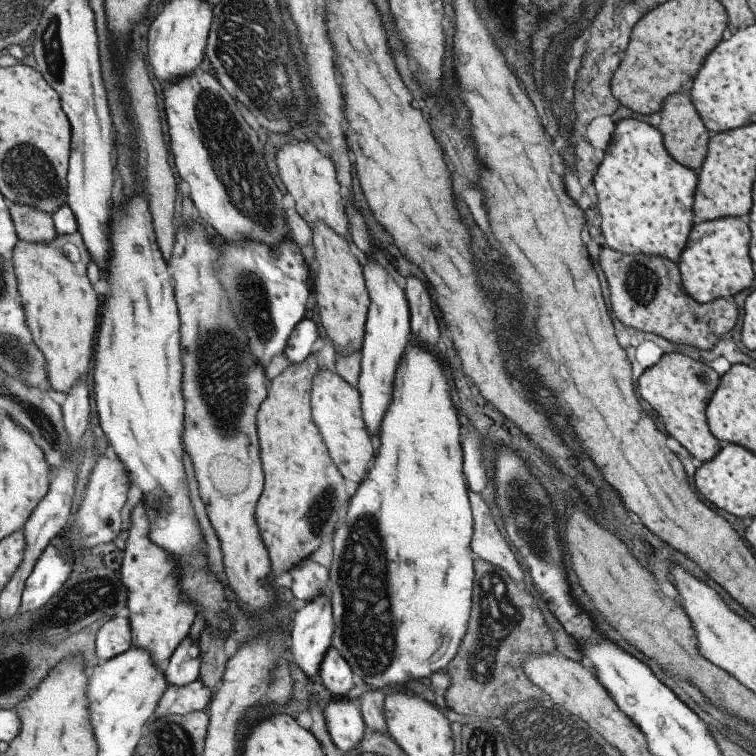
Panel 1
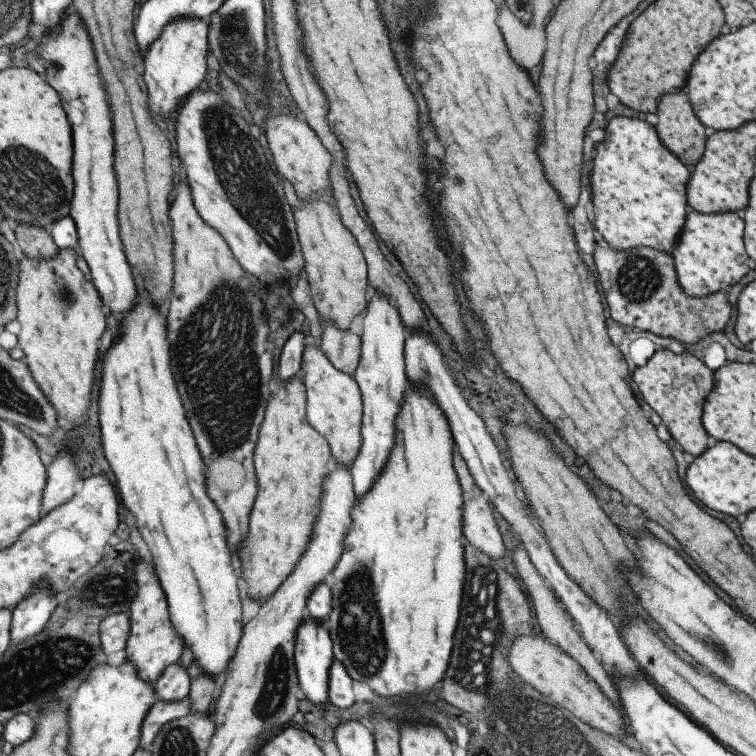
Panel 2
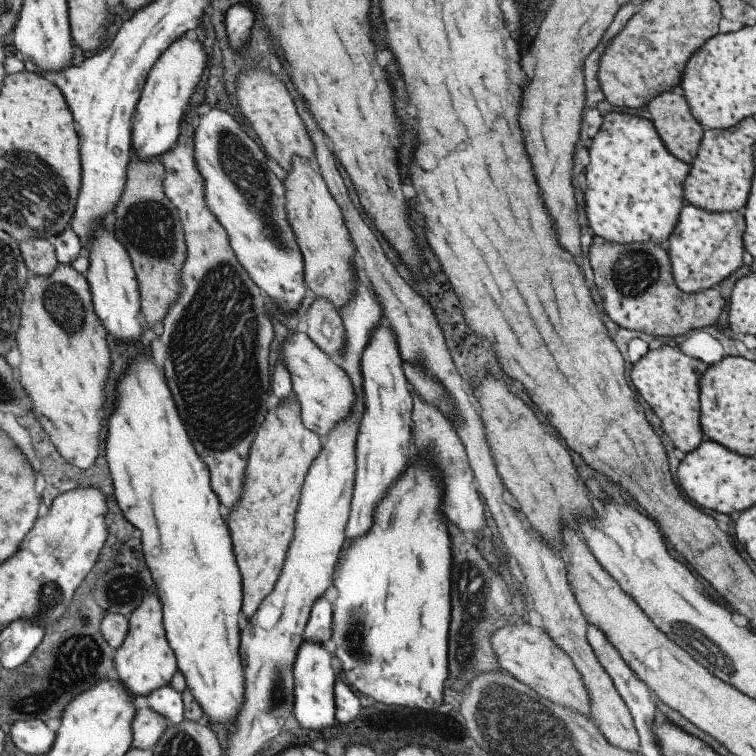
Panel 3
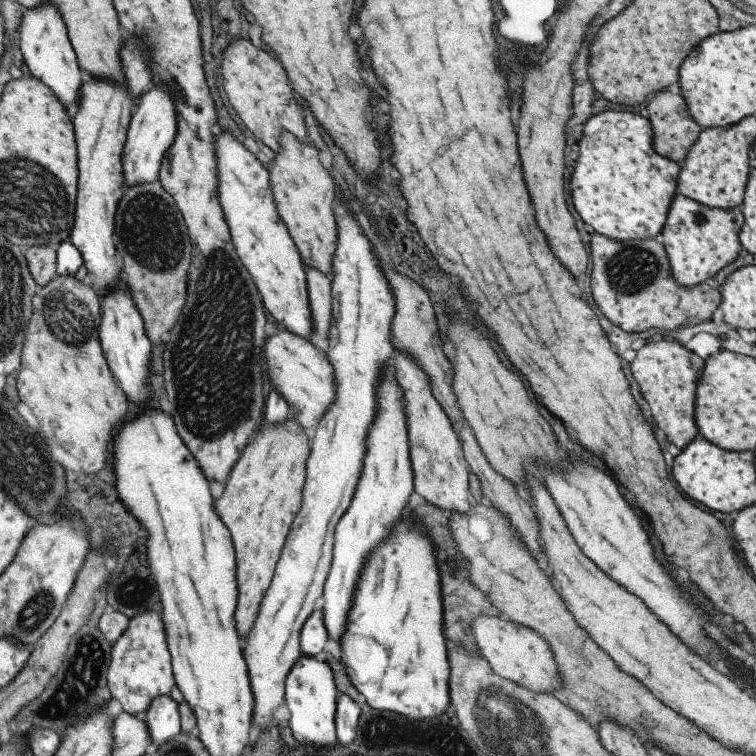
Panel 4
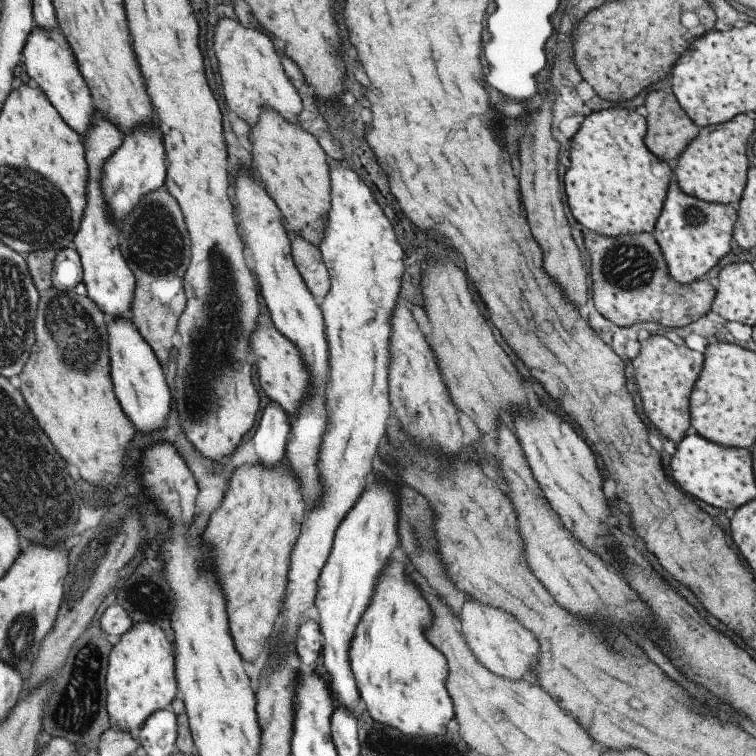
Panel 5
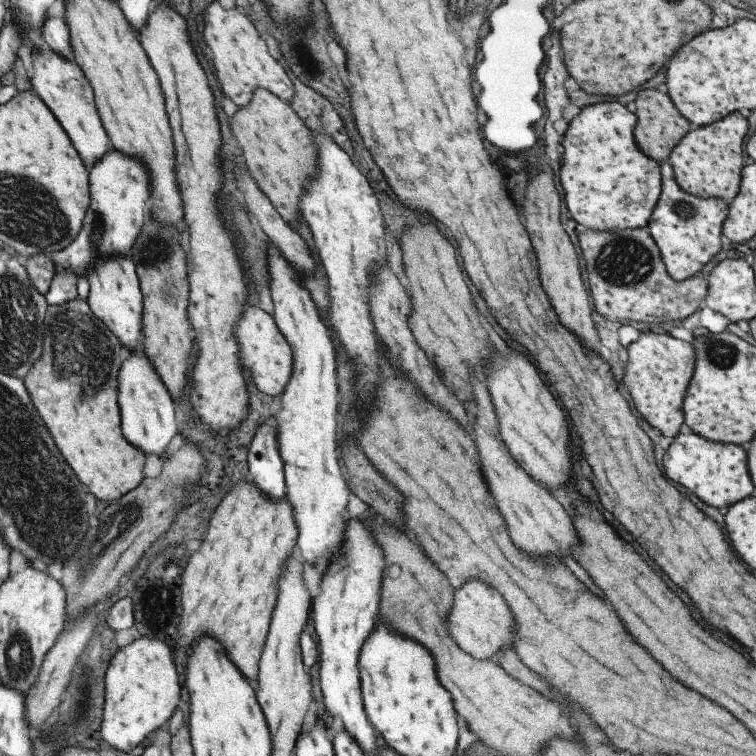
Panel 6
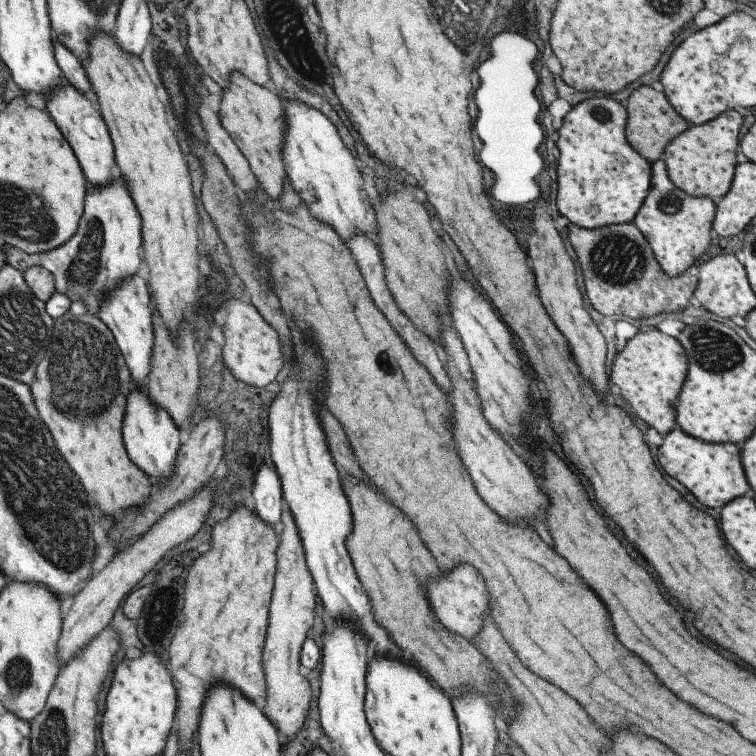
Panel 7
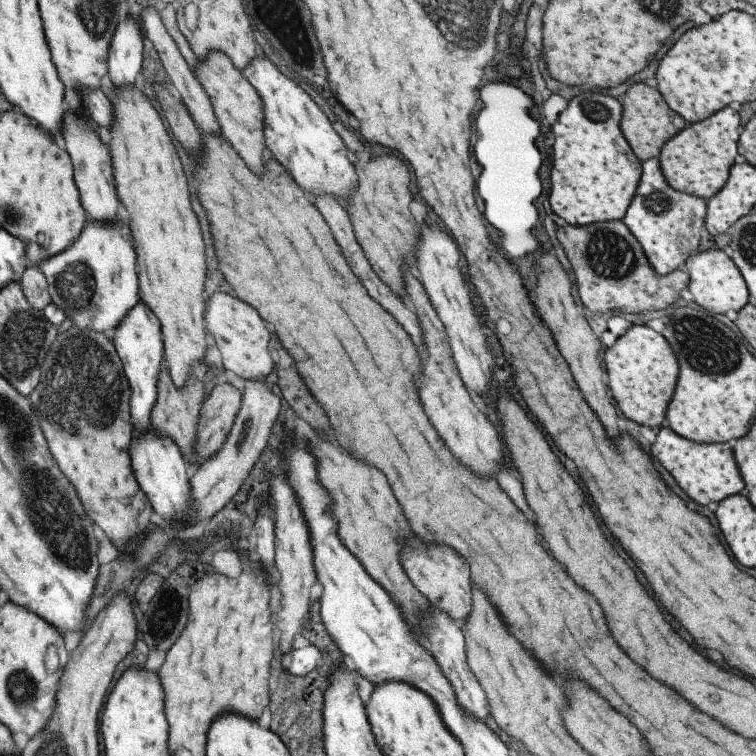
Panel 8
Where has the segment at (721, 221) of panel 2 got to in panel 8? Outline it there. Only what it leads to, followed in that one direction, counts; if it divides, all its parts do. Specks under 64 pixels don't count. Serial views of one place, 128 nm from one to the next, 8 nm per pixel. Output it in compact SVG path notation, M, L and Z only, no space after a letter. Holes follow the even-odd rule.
M658 158L643 161L641 166L639 184L621 221L640 244L651 268L657 274L666 275L682 268L687 258L696 252L699 230L706 215L706 201L673 190L663 178Z

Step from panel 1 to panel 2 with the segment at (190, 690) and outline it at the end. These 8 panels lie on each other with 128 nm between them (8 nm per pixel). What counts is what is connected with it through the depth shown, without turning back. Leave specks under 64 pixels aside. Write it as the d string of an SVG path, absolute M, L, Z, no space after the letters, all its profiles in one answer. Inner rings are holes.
M183 697L176 701L153 701L151 708L147 711L140 726L140 739L138 746L148 749L160 728L170 720L181 718L190 712L190 698Z

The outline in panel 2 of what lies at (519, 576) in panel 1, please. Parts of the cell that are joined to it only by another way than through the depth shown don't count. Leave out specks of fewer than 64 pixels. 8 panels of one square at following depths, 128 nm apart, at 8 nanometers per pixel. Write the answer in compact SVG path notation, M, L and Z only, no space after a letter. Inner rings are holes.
M456 448L453 452L453 468L463 492L463 534L467 542L483 554L487 554L489 558L502 562L508 552L503 547L501 535L495 525L493 507L482 490L473 482Z

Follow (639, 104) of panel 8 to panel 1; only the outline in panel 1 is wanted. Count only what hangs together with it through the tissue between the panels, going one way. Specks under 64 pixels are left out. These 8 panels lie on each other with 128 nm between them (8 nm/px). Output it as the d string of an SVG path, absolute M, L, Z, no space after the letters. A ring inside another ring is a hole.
M681 92L666 96L659 114L660 122L657 124L656 129L661 133L667 152L675 162L698 172L706 153L709 136L707 135L708 130L699 118L688 94Z

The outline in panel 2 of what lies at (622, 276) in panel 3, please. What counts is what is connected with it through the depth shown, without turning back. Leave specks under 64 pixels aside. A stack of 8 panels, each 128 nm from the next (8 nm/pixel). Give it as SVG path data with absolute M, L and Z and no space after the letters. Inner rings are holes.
M601 246L593 252L593 264L603 288L607 312L623 326L635 326L635 330L648 330L657 336L669 336L690 348L711 333L721 333L731 316L731 306L724 292L690 297L682 291L670 254L647 247L619 252Z

